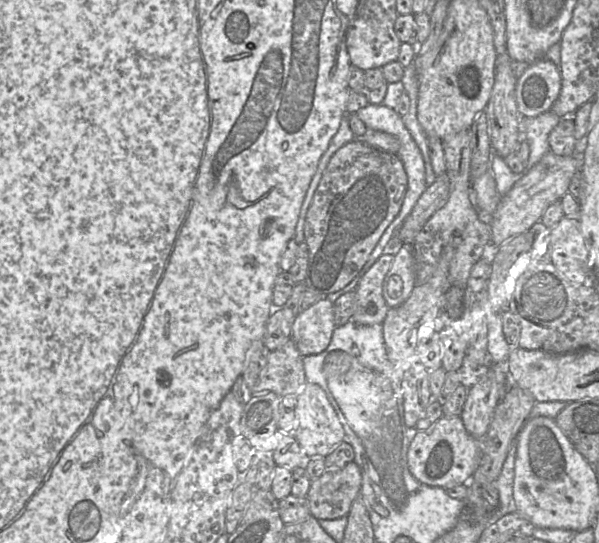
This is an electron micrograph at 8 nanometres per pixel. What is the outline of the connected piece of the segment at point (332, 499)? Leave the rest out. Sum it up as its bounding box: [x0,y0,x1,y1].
[305,460,360,519]

